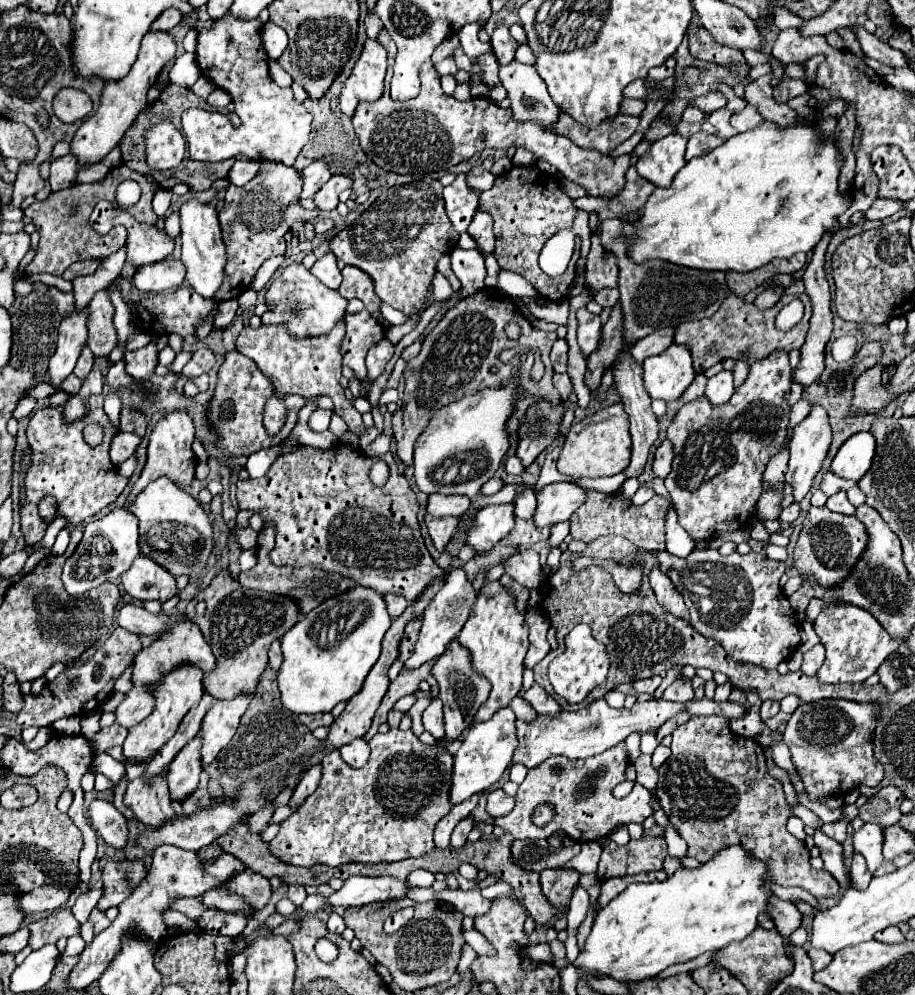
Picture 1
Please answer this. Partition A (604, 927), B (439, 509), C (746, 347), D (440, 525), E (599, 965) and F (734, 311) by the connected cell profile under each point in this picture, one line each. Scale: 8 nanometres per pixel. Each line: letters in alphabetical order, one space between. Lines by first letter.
A E
B
C F
D

